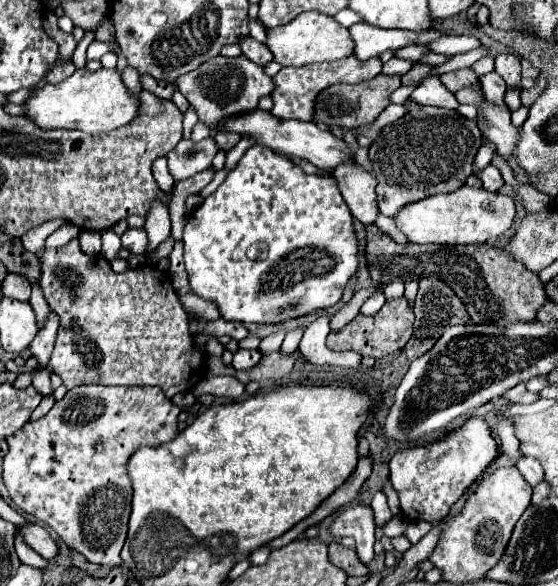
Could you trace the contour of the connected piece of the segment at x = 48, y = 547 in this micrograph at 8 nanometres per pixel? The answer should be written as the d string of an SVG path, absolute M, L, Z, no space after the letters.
M24 523L24 525L18 525L18 531L20 531L22 539L24 539L38 555L42 555L44 559L52 559L52 557L58 553L56 543L52 541L50 533L48 533L44 527L40 527L40 525L36 525L36 523Z

